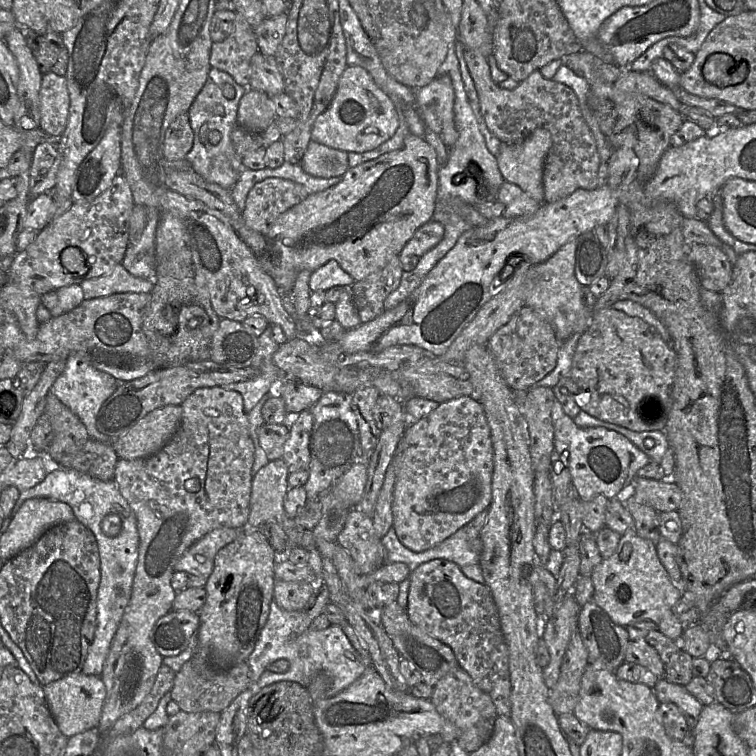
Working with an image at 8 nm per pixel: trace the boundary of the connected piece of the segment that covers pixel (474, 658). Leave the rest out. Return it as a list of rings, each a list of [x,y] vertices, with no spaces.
[[[445,559],[419,565],[409,579],[407,614],[410,621],[448,645],[474,684],[489,694],[497,714],[511,717],[509,650],[489,587],[468,578],[458,564]]]

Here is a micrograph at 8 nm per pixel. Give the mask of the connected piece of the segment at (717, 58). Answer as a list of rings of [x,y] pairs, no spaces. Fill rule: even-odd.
[[[714,53],[705,61],[702,74],[710,84],[724,88],[742,83],[748,74],[748,64],[738,63],[725,53]]]

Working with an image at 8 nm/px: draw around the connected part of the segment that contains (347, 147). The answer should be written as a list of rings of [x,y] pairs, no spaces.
[[[348,66],[344,72],[342,73],[339,81],[338,81],[338,85],[337,85],[337,89],[335,92],[335,95],[330,103],[330,105],[327,107],[327,109],[321,113],[315,120],[313,128],[312,128],[312,132],[311,132],[311,140],[324,144],[328,147],[334,148],[334,149],[338,149],[338,150],[343,150],[346,152],[366,152],[372,149],[375,149],[376,147],[378,147],[379,145],[381,145],[383,142],[387,141],[388,139],[390,139],[394,133],[396,132],[397,128],[399,125],[399,114],[398,111],[394,105],[394,103],[392,102],[392,100],[376,85],[376,83],[374,82],[373,78],[371,77],[371,75],[368,73],[367,70],[365,70],[364,68],[362,68],[361,66]]]

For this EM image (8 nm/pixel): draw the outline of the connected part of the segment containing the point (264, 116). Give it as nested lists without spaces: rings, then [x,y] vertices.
[[[247,89],[238,105],[237,124],[250,132],[263,134],[275,119],[270,96],[263,91]]]

